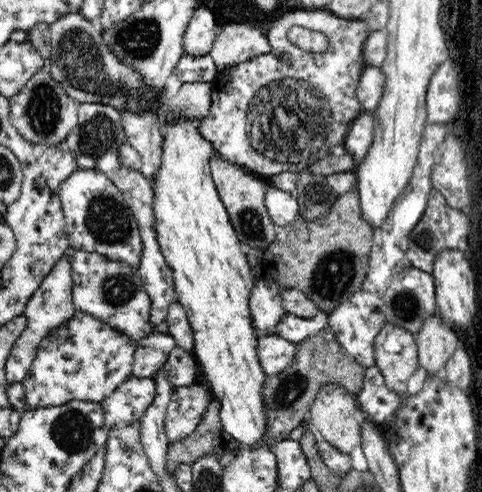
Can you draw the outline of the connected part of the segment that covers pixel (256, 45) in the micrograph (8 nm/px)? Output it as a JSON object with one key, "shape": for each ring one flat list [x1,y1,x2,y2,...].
{"shape":[[245,22,227,23,221,29,215,42,213,42,213,48,209,55,213,57,215,61,215,72,219,74,224,68,231,65,243,62,253,56,260,54,271,53,272,49,269,46,267,30,269,30,271,23,267,24,267,28,264,31,262,26,249,24]]}

